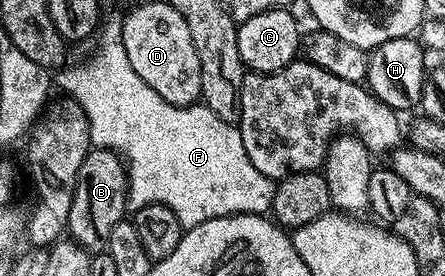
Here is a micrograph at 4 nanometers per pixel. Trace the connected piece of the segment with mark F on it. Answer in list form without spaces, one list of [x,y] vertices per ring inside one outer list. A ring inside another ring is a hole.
[[[111,16],[102,21],[101,27],[97,32],[99,38],[99,49],[95,52],[91,64],[87,64],[84,68],[67,68],[64,67],[58,73],[57,84],[64,88],[66,95],[70,99],[79,104],[84,112],[85,118],[88,120],[88,132],[91,144],[95,148],[109,148],[112,152],[119,155],[127,170],[127,206],[128,209],[134,210],[144,208],[150,204],[160,204],[173,212],[178,218],[179,224],[184,230],[197,226],[201,222],[209,222],[213,218],[221,218],[222,216],[257,216],[267,214],[271,211],[271,203],[273,202],[273,194],[275,193],[276,181],[269,179],[265,174],[261,174],[261,170],[257,170],[257,166],[253,166],[253,162],[249,162],[249,154],[245,154],[245,142],[241,142],[241,134],[236,125],[229,122],[221,122],[221,118],[217,118],[217,114],[213,114],[213,110],[209,110],[206,104],[200,102],[190,104],[182,108],[181,106],[173,106],[169,102],[165,102],[165,98],[161,98],[161,94],[157,94],[157,90],[153,90],[145,82],[145,78],[141,78],[141,74],[137,74],[137,70],[133,70],[133,66],[129,66],[129,54],[125,54],[125,38],[123,37],[123,16]]]

